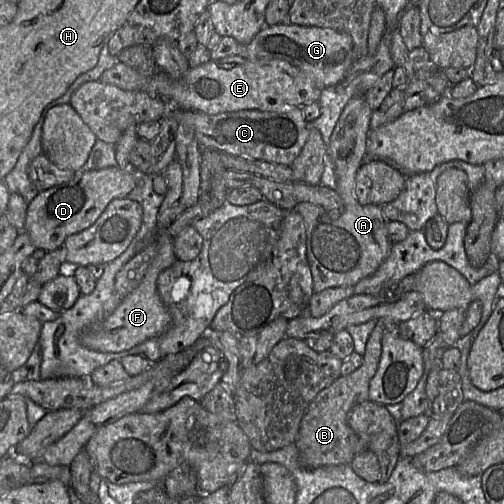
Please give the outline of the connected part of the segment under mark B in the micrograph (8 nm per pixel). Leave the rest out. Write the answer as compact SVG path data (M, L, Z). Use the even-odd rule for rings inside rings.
M376 321L367 340L361 366L347 376L340 376L331 385L321 390L310 403L302 418L296 446L302 464L307 468L348 465L356 455L367 449L363 441L349 426L348 414L357 404L369 400L369 384L375 375L380 356L383 335L397 325Z

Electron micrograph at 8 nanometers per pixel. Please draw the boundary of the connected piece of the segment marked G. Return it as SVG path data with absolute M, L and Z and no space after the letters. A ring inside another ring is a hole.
M288 21L272 26L265 25L246 45L230 36L221 37L219 44L211 50L210 57L216 61L231 55L285 60L299 68L320 91L339 83L355 60L350 34L332 28L300 26Z

